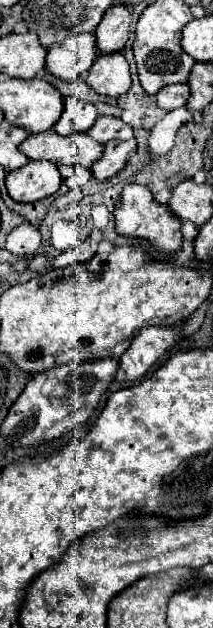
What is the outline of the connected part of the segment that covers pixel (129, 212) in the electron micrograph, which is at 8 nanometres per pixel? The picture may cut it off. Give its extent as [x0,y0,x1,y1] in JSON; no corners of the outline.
[115,184,181,252]

